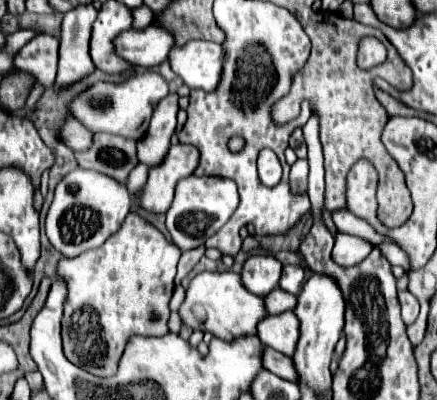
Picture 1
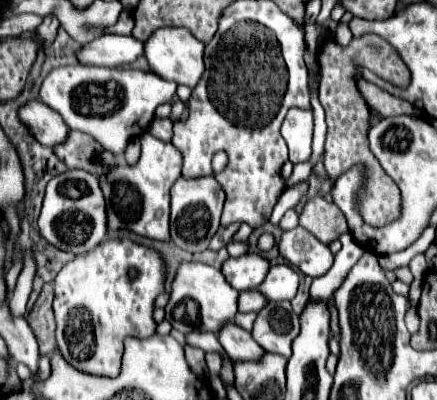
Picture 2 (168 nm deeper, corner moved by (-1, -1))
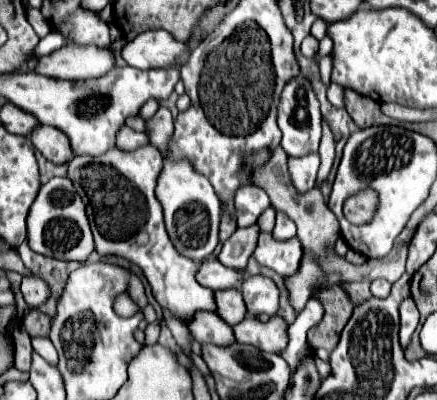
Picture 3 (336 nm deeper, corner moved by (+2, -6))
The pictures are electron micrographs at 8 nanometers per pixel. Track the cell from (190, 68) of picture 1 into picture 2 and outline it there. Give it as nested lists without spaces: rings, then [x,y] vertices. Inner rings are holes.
[[[159,27],[153,35],[143,43],[143,57],[149,63],[149,69],[163,79],[175,81],[179,85],[195,87],[199,75],[203,75],[203,49],[205,45],[199,43],[187,29],[183,27]]]

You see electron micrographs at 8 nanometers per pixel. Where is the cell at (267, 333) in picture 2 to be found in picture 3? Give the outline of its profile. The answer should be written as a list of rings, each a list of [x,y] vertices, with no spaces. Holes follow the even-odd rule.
[[[276,314],[268,322],[246,316],[234,326],[234,336],[240,344],[252,344],[264,352],[280,354],[288,344],[288,322]]]

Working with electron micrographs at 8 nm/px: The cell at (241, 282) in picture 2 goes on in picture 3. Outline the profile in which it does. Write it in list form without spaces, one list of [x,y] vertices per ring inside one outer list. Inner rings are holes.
[[[208,258],[202,262],[196,280],[212,290],[224,290],[224,288],[240,288],[244,282],[244,270],[234,270],[224,264],[220,264],[216,258]]]

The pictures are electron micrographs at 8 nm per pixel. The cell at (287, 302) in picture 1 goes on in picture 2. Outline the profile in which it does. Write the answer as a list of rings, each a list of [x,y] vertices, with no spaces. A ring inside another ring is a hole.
[[[257,289],[251,291],[241,291],[239,293],[239,313],[249,313],[249,311],[261,311],[265,307],[267,299],[263,299],[263,295],[259,295]]]

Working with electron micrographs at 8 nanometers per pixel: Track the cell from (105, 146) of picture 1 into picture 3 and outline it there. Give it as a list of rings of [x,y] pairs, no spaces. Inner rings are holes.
[[[38,126],[32,134],[30,140],[34,144],[34,148],[50,162],[54,164],[68,164],[68,160],[72,160],[74,152],[68,144],[68,136],[64,136],[64,132],[60,132],[58,128],[52,126]]]

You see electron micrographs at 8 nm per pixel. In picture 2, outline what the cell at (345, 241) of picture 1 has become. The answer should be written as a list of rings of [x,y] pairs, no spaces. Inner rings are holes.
[[[303,227],[285,231],[277,241],[279,255],[309,277],[321,277],[331,267],[333,253]]]

